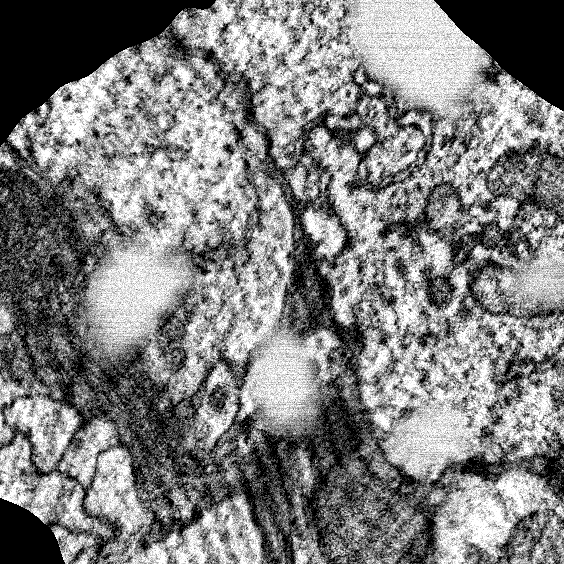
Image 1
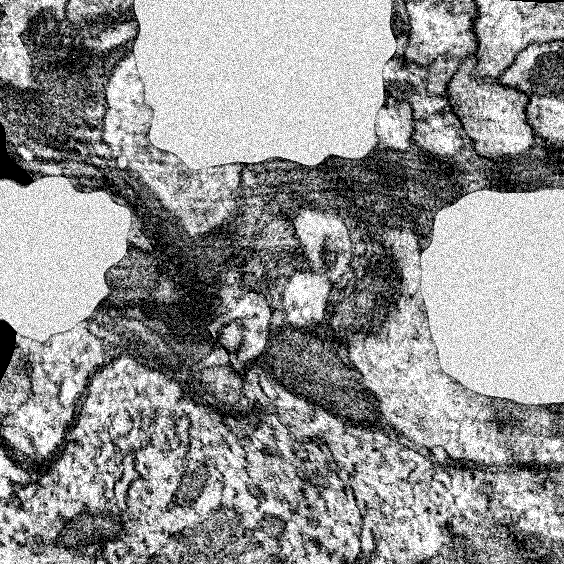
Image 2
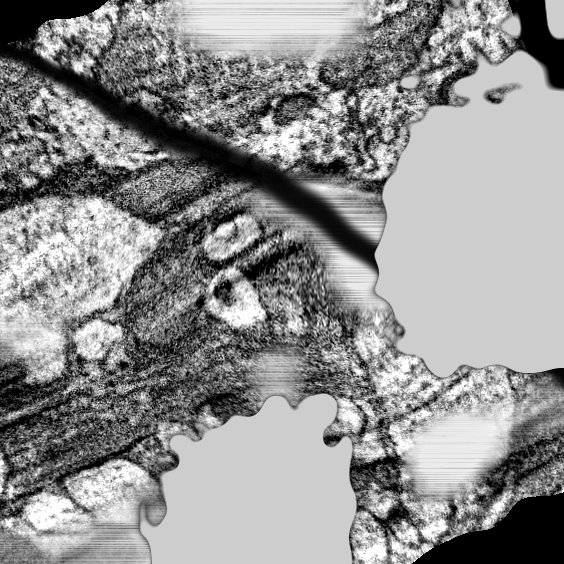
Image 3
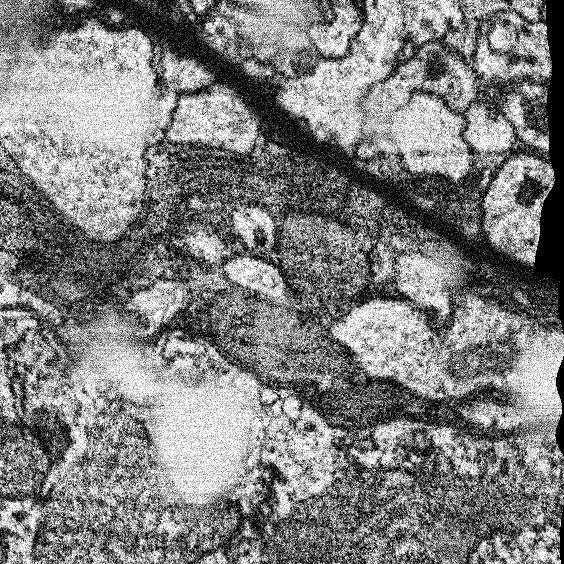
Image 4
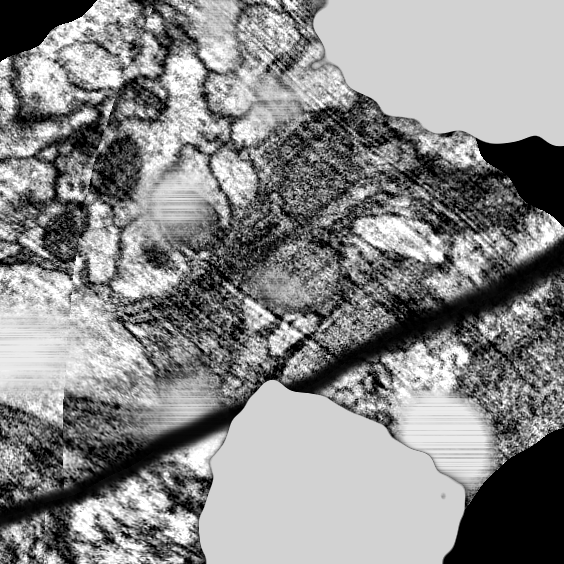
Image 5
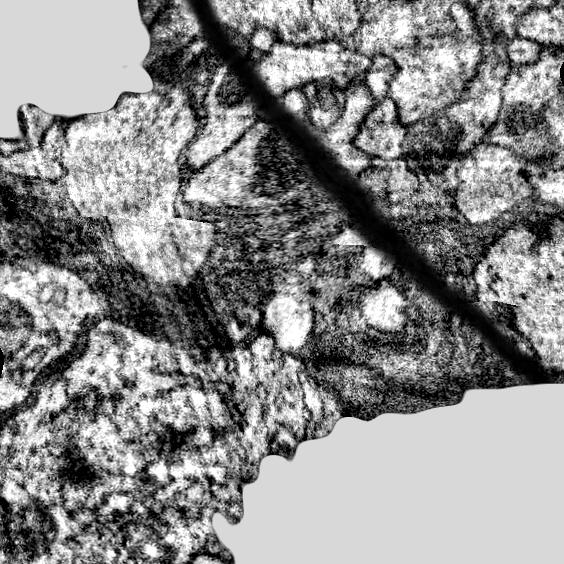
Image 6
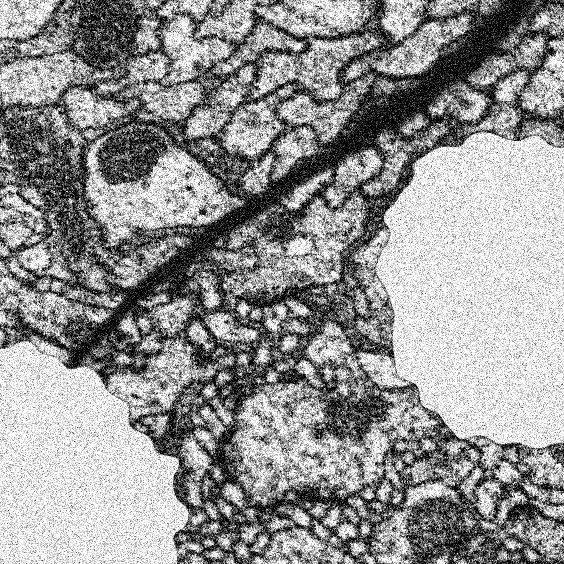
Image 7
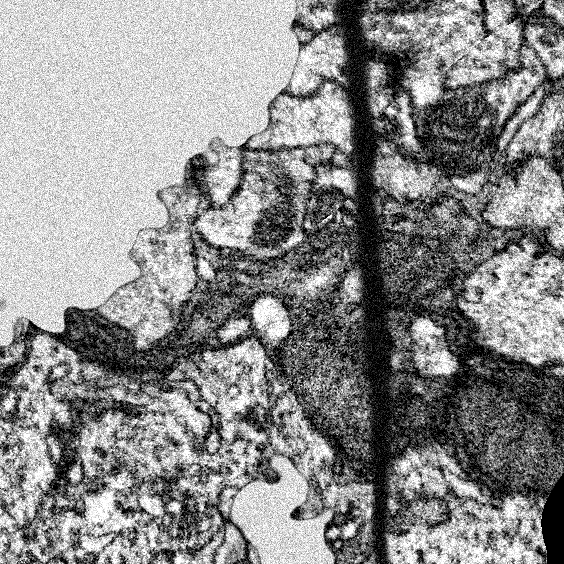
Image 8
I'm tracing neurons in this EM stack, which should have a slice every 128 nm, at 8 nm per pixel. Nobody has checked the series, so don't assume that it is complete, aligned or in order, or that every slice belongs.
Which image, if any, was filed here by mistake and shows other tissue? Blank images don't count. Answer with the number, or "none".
7

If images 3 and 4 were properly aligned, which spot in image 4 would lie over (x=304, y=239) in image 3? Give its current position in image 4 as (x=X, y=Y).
(x=171, y=233)

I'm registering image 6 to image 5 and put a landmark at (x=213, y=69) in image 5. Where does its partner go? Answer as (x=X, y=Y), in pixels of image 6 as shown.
(x=392, y=99)

